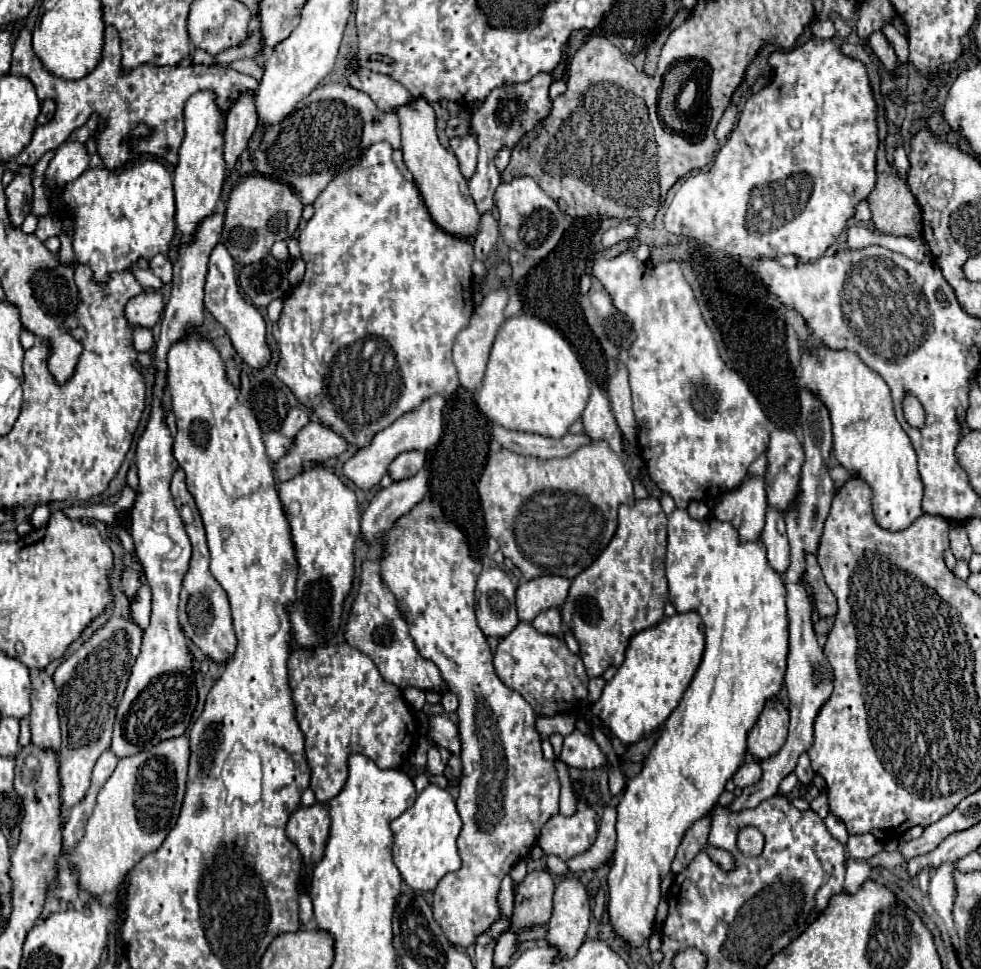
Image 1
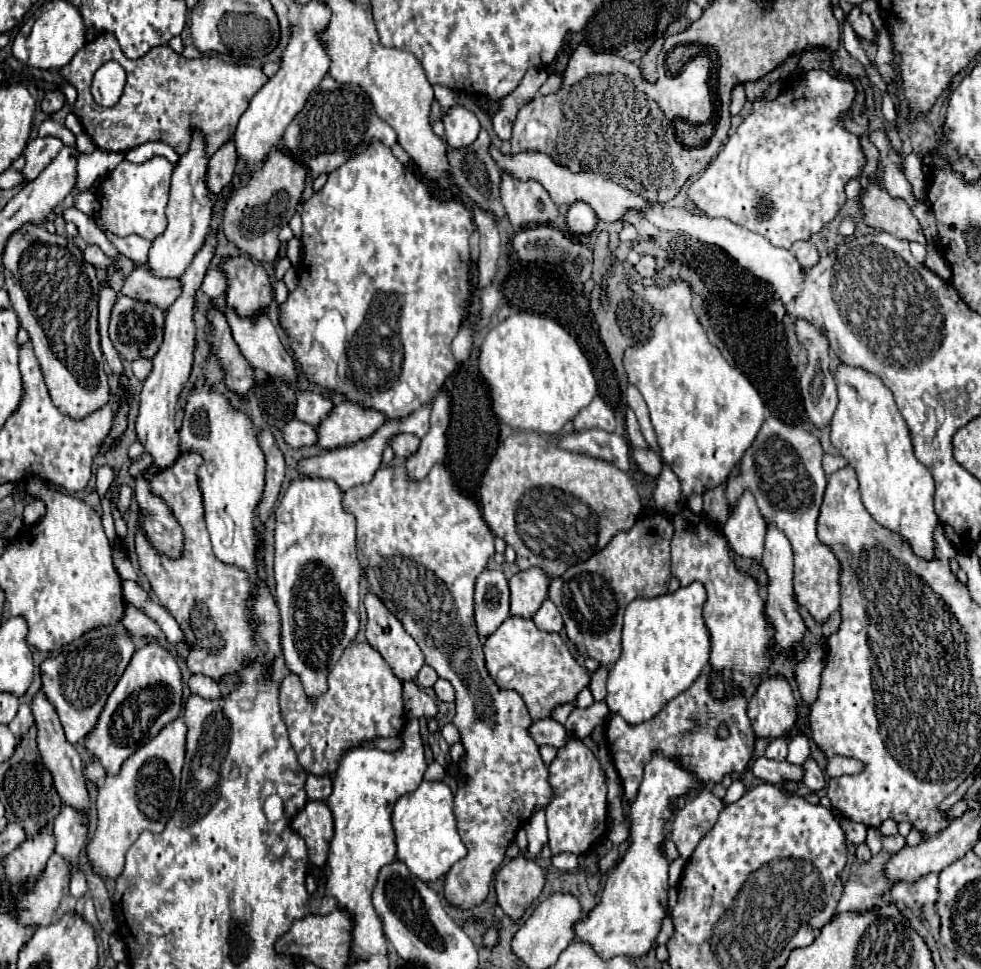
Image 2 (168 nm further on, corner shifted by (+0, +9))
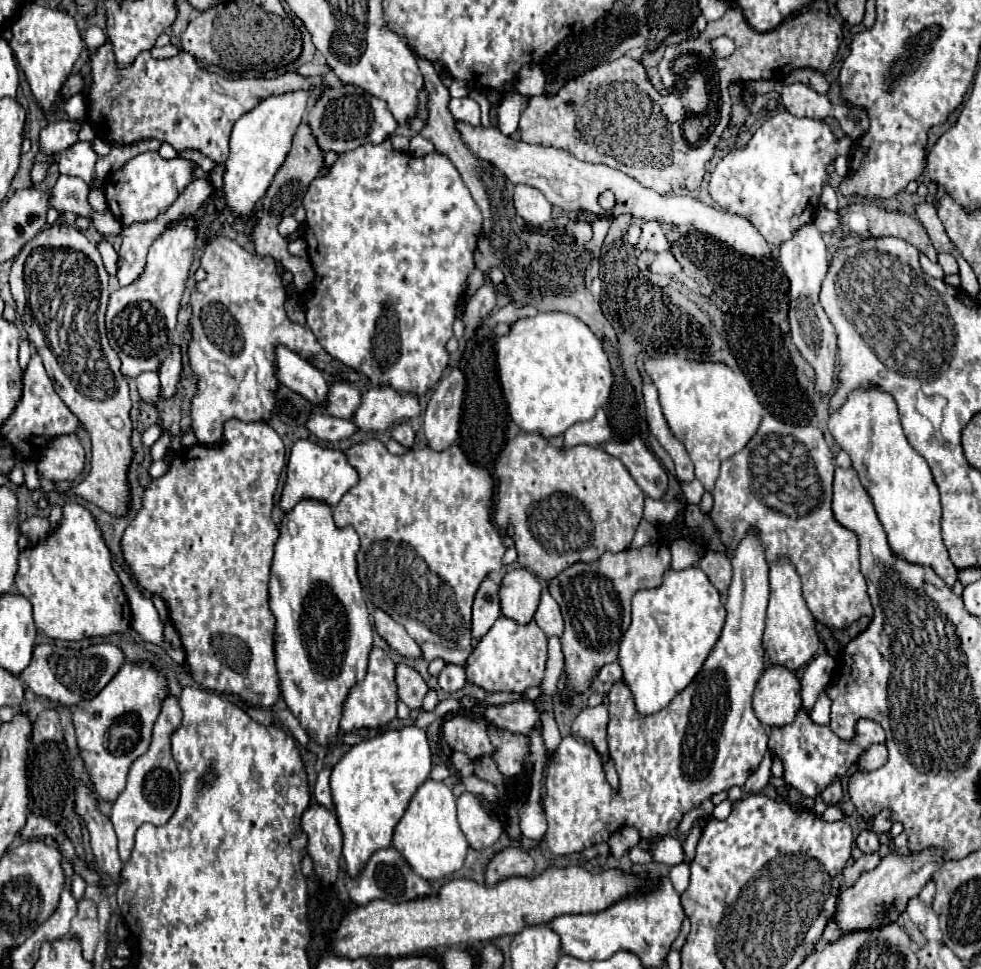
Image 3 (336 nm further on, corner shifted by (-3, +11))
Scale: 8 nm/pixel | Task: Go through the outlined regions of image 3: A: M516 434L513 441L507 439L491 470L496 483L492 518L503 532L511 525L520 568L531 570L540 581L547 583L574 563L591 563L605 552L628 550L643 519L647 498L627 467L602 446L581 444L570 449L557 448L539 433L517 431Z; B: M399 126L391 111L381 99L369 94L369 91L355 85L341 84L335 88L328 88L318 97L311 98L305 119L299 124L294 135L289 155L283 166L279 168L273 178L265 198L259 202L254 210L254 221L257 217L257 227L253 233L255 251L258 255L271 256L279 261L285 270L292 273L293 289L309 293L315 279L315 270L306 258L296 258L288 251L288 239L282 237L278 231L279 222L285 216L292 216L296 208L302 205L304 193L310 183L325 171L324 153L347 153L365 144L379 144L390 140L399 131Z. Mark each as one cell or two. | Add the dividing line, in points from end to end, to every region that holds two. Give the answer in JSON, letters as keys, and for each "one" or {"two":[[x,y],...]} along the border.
{"A":"one","B":{"two":[[305,118],[309,130],[316,139],[317,145],[324,152]]}}

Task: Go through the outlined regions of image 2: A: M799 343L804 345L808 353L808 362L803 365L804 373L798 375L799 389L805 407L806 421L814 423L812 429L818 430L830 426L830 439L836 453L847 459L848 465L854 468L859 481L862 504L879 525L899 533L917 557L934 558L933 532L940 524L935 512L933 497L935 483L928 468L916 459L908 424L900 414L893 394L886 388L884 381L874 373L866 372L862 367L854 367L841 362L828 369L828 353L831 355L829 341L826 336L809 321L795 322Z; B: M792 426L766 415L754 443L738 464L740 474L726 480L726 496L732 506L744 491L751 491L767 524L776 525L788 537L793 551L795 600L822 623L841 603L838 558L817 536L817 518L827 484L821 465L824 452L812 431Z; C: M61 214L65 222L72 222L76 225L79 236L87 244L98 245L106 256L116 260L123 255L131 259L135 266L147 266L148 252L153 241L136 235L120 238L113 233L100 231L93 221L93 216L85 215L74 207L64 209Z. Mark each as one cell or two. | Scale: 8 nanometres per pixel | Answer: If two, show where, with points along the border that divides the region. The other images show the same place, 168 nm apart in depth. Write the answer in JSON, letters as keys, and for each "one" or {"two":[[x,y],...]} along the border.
{"A":{"two":[[833,369],[832,375],[838,402],[829,424]]},"B":"one","C":{"two":[[105,232],[104,234],[107,239],[121,255]]}}

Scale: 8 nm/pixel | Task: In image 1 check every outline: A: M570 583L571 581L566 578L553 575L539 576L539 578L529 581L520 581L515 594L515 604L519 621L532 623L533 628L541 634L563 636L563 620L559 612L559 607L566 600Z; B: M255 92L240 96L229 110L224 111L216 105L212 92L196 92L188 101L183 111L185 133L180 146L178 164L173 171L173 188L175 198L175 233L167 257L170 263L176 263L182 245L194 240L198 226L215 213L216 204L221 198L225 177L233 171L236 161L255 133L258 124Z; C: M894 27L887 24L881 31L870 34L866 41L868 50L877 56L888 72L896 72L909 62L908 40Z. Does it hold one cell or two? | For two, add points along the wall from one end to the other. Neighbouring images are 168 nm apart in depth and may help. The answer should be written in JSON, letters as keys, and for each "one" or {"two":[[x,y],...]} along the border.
{"A":{"two":[[558,608],[548,607],[543,609],[530,622]]},"B":{"two":[[224,111],[222,161],[226,175]]},"C":{"two":[[881,31],[893,48],[895,58],[900,66]]}}

